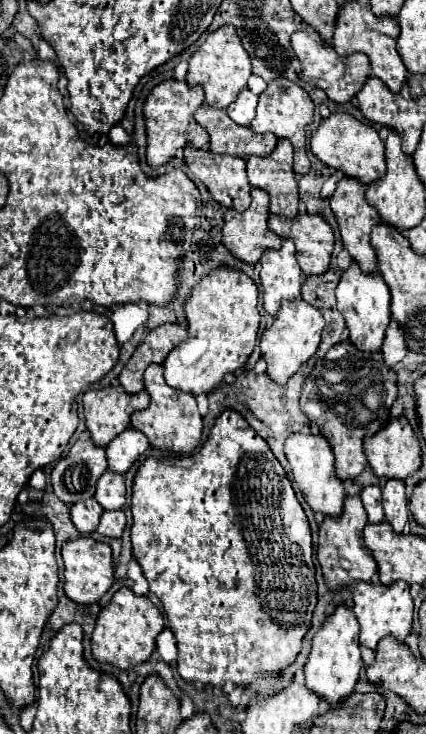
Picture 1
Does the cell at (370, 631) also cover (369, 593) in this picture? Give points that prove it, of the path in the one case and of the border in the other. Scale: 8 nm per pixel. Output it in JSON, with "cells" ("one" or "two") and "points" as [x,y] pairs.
{"cells":"one","points":[[368,612]]}

